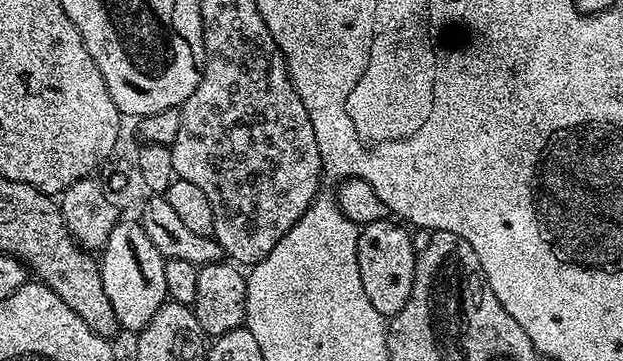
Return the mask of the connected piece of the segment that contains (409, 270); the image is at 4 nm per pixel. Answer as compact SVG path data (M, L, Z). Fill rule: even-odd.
M393 219L372 221L356 234L355 252L359 259L359 279L363 279L363 291L367 291L371 307L375 307L381 317L393 318L396 313L403 311L415 283L418 254L413 250L410 230Z

